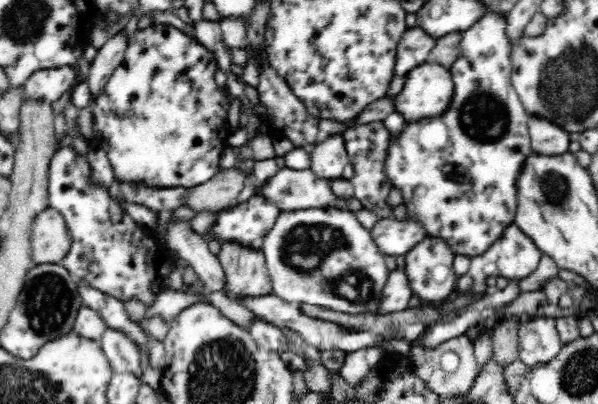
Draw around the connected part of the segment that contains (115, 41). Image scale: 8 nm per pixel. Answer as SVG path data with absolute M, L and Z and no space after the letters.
M122 30L109 37L104 45L98 48L97 55L89 66L87 80L85 80L89 85L89 92L91 92L89 105L93 106L93 100L103 92L104 86L113 75L114 70L122 64L127 40L125 32Z

